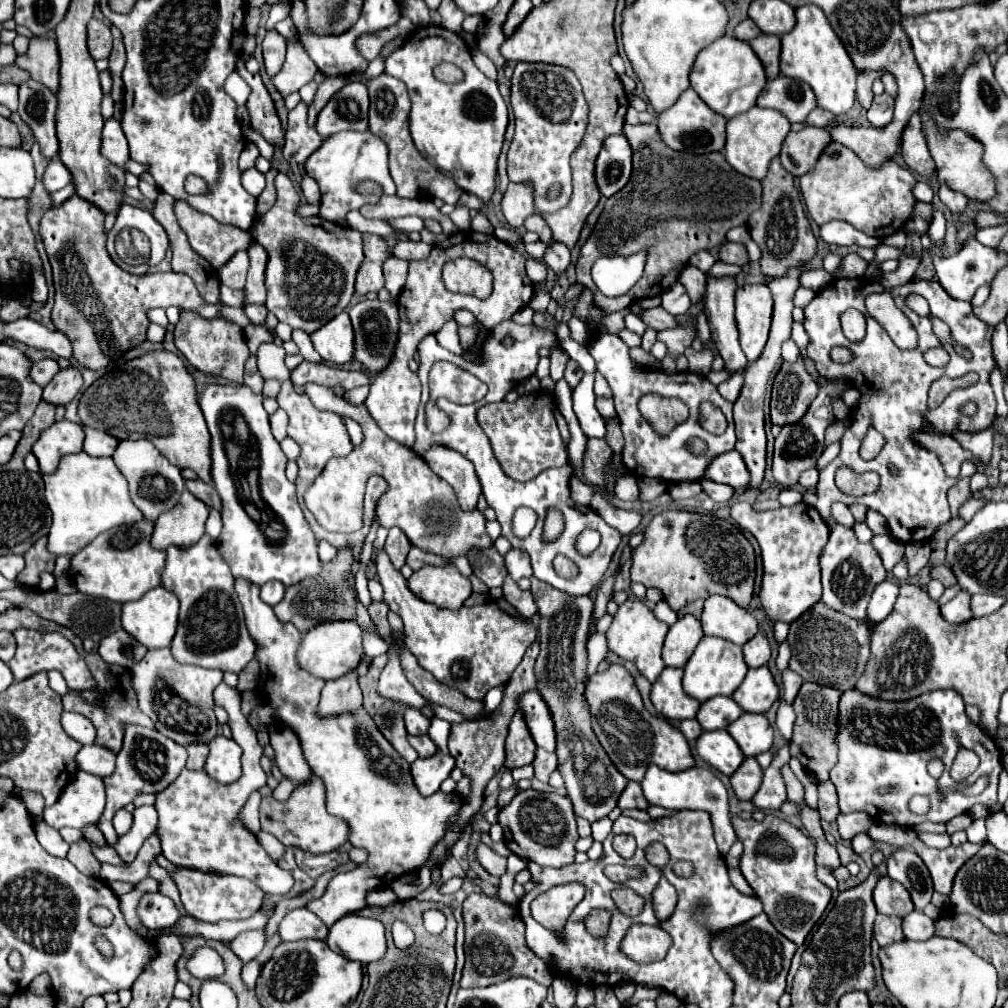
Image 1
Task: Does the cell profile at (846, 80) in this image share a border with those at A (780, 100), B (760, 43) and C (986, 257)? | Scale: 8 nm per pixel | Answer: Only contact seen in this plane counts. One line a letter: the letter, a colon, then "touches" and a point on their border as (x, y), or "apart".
A: touches (804, 82)
B: touches (779, 55)
C: apart

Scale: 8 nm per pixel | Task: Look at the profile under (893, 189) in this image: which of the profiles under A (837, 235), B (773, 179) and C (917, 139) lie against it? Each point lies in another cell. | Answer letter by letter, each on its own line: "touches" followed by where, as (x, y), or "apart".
A: touches (852, 226)
B: touches (801, 197)
C: touches (912, 173)

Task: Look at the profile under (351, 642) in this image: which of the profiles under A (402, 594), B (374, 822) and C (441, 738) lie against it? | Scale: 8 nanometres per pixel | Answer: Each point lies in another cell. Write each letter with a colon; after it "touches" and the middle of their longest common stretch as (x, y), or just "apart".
A: apart
B: touches (301, 666)
C: apart

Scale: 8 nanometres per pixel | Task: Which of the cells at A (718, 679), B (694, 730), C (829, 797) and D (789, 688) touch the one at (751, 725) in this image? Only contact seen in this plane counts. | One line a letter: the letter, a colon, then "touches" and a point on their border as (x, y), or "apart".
A: apart
B: apart
C: apart
D: apart

